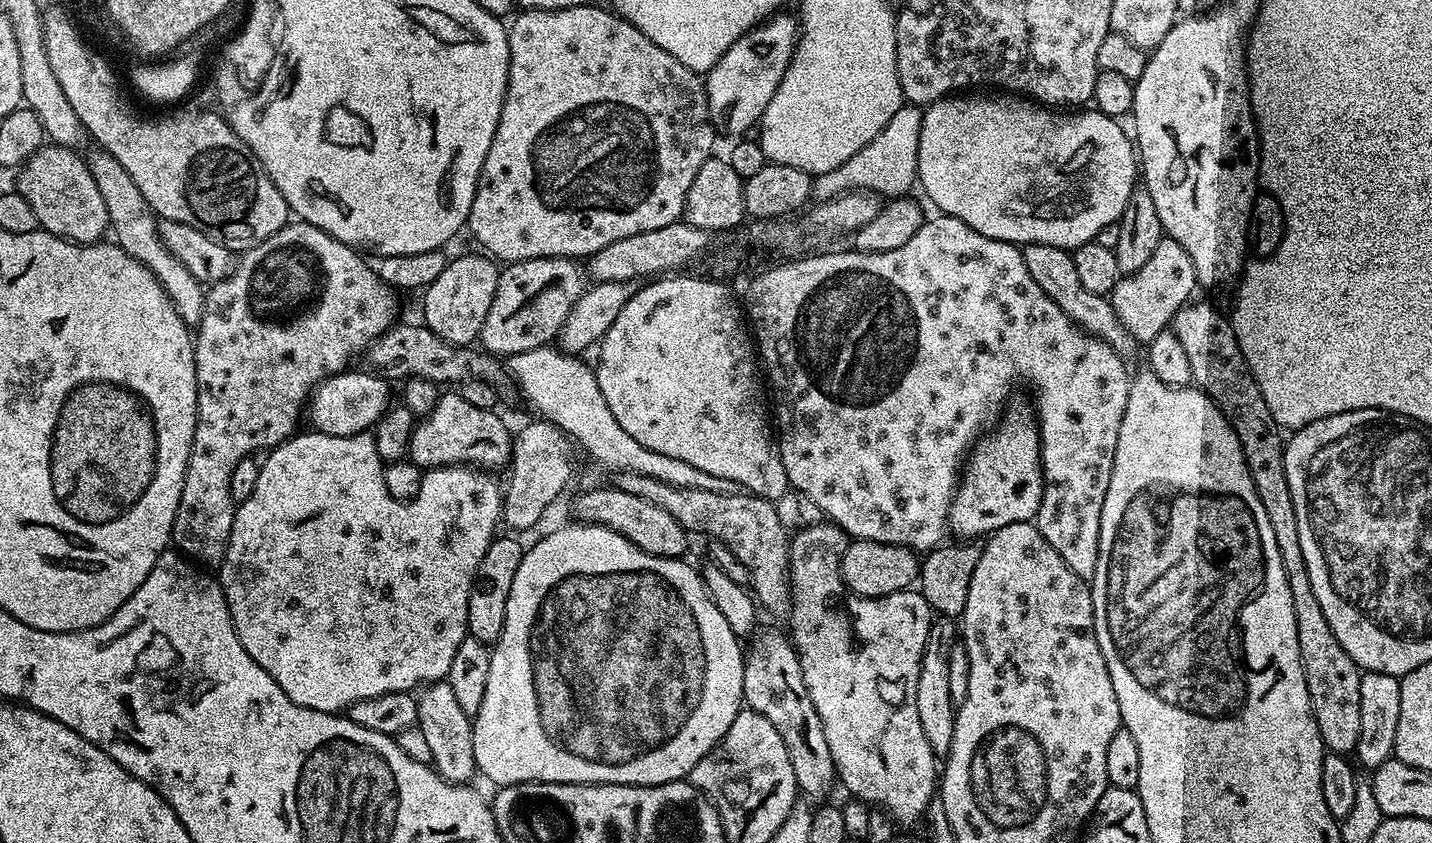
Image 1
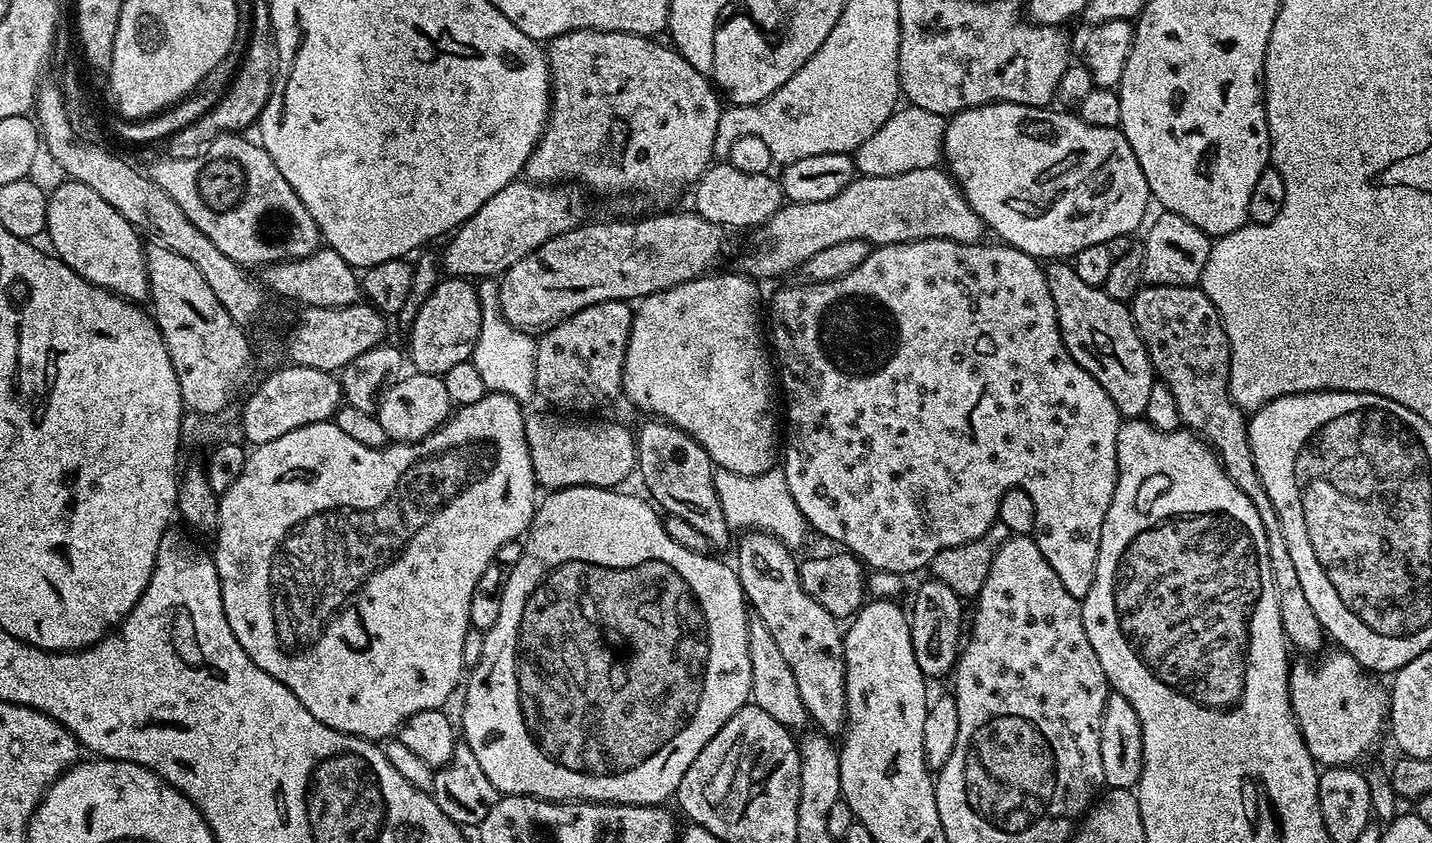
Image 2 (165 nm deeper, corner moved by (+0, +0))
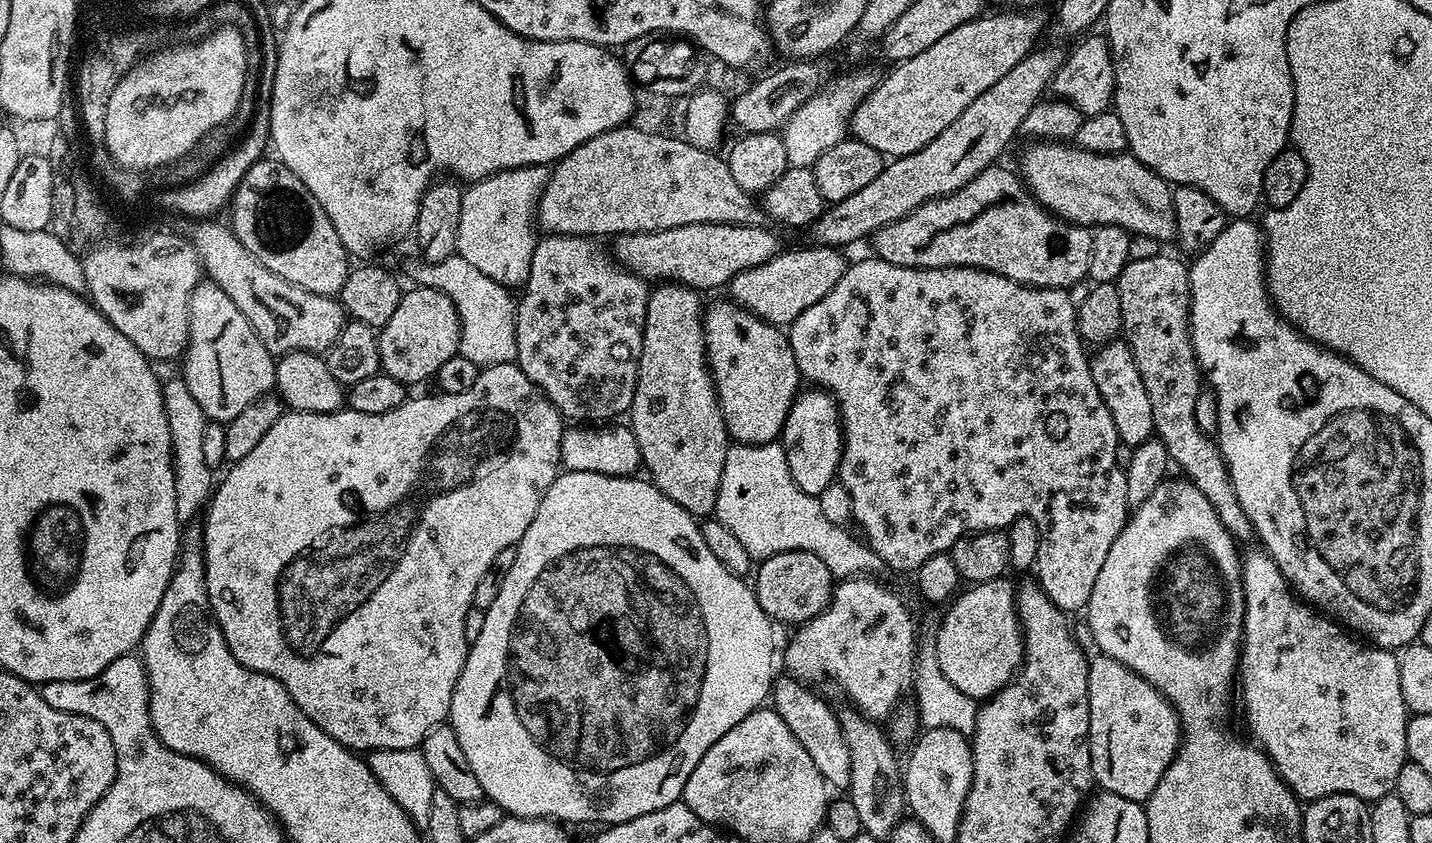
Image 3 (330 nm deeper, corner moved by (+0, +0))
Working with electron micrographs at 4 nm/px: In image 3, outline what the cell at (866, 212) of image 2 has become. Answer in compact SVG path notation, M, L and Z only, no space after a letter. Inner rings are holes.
M993 166L982 170L982 174L978 174L970 182L966 182L966 186L962 186L957 192L951 192L948 196L939 196L936 200L926 202L922 206L918 206L910 214L906 214L898 222L882 226L871 237L870 243L879 259L890 262L894 266L906 266L907 268L981 268L987 272L994 274L1002 274L1006 278L1010 278L1019 284L1029 284L1031 288L1063 288L1071 289L1071 284L1076 284L1081 279L1087 277L1088 267L1090 266L1090 242L1092 241L1092 232L1085 225L1069 224L1067 220L1061 220L1059 216L1052 215L1047 208L1043 208L1041 204L1034 199L1031 192L1024 187L1023 179L1019 175L1016 176L1008 168L1000 168L1001 166Z

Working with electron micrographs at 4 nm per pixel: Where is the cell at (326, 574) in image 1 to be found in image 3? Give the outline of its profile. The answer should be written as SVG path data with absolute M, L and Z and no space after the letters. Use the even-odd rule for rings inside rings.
M515 362L511 364L489 364L481 367L478 382L474 382L474 386L470 386L470 390L464 391L463 394L446 394L437 391L435 395L416 396L413 400L412 397L406 398L398 406L394 406L394 410L388 410L386 414L362 414L351 410L341 410L330 414L285 411L276 419L274 426L270 426L270 430L266 430L262 442L258 442L258 446L254 446L254 450L250 450L250 454L246 454L246 458L235 461L231 465L232 469L225 474L224 481L221 484L219 481L215 485L211 501L206 508L206 515L202 520L204 529L204 581L208 591L208 606L212 619L215 620L216 625L219 626L226 638L226 646L230 646L230 654L234 654L234 658L238 658L238 662L242 662L242 666L246 666L251 672L261 672L278 682L282 682L282 686L286 686L290 698L294 698L294 702L302 710L302 714L306 714L306 718L310 718L310 722L314 722L326 734L330 734L330 738L334 738L334 742L338 742L344 748L352 749L357 754L374 752L377 748L385 748L386 750L419 748L431 728L437 728L449 719L456 683L462 674L462 666L468 657L470 641L466 638L466 614L474 607L472 599L478 581L482 578L482 574L493 571L492 563L498 553L507 548L515 548L519 544L522 534L526 534L530 522L534 522L534 514L542 502L544 491L555 482L562 468L560 442L566 421L560 415L560 411L541 394L540 388L534 386L534 382L530 382L530 378L526 378L526 374L522 374L519 364Z

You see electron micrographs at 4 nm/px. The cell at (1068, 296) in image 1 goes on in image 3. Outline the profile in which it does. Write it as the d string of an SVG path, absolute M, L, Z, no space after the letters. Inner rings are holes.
M1117 338L1097 347L1091 353L1090 363L1094 386L1098 386L1098 394L1102 394L1102 402L1106 402L1110 418L1114 418L1114 430L1118 430L1121 445L1131 450L1153 439L1154 414L1150 414L1150 397L1146 395L1146 386L1142 386L1142 374L1138 374L1134 354L1126 341Z

